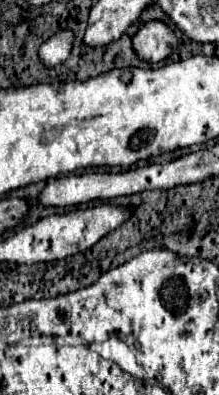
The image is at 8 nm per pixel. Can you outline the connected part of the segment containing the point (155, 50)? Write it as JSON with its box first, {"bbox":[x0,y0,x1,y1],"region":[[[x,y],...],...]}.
{"bbox":[133,20,177,62],"region":[[[149,20],[133,36],[133,48],[139,58],[147,62],[159,62],[177,48],[177,36],[165,22]]]}

